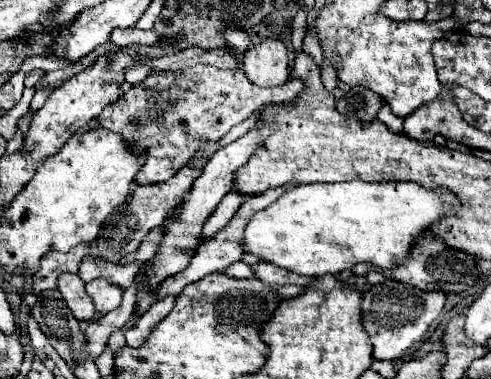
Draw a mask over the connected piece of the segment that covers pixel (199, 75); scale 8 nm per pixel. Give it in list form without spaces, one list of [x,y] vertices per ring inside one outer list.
[[[197,64],[193,68],[149,74],[117,102],[105,106],[97,118],[99,126],[117,132],[133,154],[145,154],[145,162],[135,176],[137,184],[157,184],[175,176],[207,142],[221,140],[233,126],[265,104],[289,102],[301,92],[301,80],[289,80],[277,88],[259,88],[245,80],[245,72],[221,70]]]

